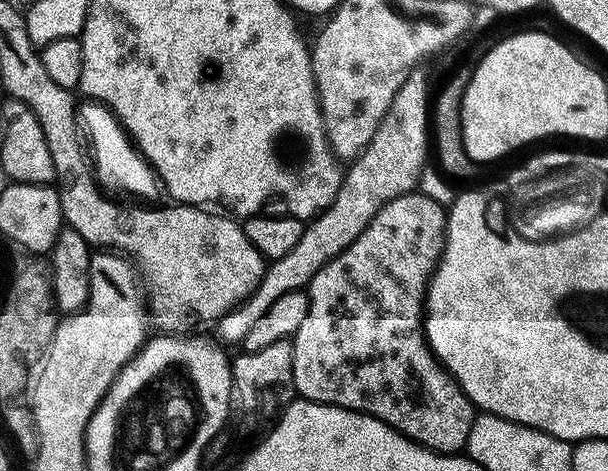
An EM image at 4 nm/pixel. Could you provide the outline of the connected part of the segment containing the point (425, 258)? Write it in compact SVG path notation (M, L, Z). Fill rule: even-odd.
M420 192L388 202L346 250L315 272L307 287L307 317L291 341L295 388L304 401L370 414L428 450L455 454L465 450L475 407L461 385L433 357L423 329L425 293L445 251L446 221L446 207Z

